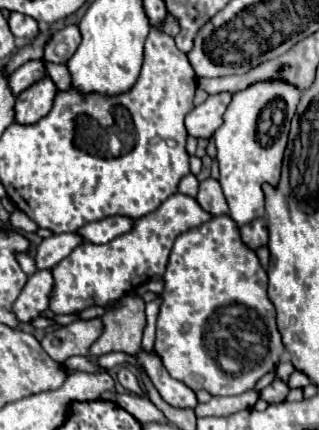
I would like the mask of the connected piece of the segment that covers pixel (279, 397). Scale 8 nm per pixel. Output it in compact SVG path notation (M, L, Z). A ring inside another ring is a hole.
M272 381L268 387L264 387L260 391L260 399L264 399L266 403L278 403L278 401L284 401L286 395L288 395L288 385L284 381Z

